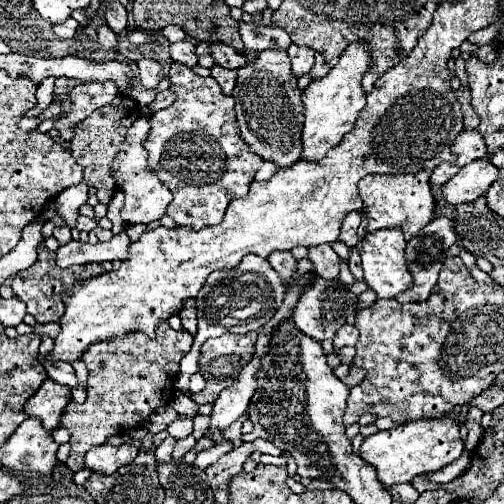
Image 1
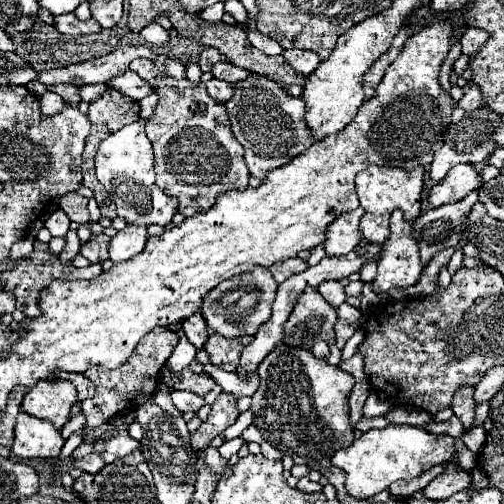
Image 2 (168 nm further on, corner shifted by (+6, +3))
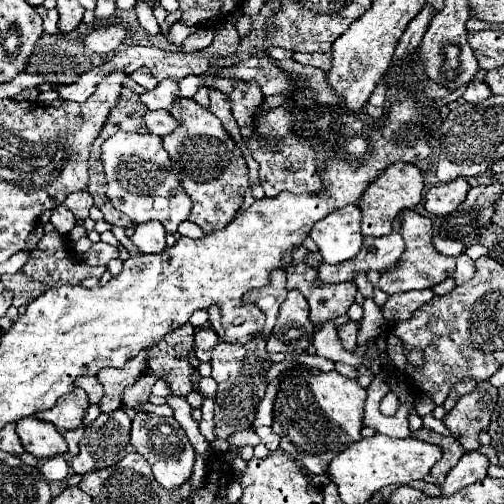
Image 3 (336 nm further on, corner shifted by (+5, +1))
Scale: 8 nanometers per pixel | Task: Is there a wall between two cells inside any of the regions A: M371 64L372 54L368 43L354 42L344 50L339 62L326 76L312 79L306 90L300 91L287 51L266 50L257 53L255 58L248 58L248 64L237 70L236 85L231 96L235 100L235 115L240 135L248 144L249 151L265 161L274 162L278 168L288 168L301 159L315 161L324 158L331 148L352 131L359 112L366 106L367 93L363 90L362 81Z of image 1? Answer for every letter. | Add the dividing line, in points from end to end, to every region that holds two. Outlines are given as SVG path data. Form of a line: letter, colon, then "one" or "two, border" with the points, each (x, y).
A: two, border (302, 91), (302, 125), (301, 158)

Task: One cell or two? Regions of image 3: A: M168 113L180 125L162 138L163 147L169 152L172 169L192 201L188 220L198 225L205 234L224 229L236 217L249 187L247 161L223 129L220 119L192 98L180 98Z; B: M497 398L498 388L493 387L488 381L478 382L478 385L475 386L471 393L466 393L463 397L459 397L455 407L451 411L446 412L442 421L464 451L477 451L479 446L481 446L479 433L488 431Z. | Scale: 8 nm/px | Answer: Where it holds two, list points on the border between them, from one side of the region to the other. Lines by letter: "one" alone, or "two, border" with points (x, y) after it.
A: one
B: one

